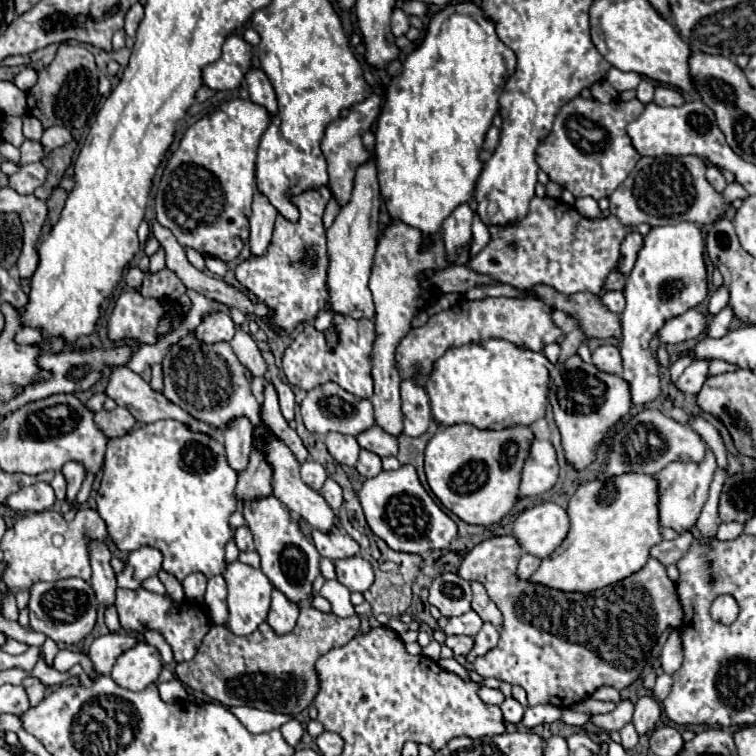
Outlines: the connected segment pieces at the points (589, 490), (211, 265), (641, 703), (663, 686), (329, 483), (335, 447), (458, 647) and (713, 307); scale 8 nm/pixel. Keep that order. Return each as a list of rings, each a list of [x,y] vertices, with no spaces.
[[[625,473],[605,481],[589,481],[579,485],[567,507],[571,529],[565,541],[553,551],[551,557],[541,561],[541,567],[531,575],[531,581],[543,583],[559,591],[581,591],[589,593],[617,583],[633,573],[637,573],[649,559],[649,549],[663,541],[659,525],[659,491],[657,479],[643,473]]]
[[[207,257],[205,263],[207,263],[207,269],[209,269],[213,275],[217,275],[217,277],[223,277],[223,275],[227,273],[227,263],[223,263],[223,261],[219,261],[219,259]]]
[[[641,697],[635,703],[635,711],[633,711],[633,721],[631,723],[635,725],[635,731],[639,735],[647,735],[649,731],[655,729],[655,723],[659,721],[659,715],[661,715],[659,703],[653,697]]]
[[[659,675],[657,685],[653,689],[653,697],[657,701],[663,701],[669,695],[669,691],[671,691],[671,675]]]
[[[331,477],[325,481],[325,485],[321,487],[319,493],[325,497],[325,501],[329,503],[329,507],[333,511],[337,511],[341,507],[341,503],[343,503],[343,491],[341,491],[341,487]]]
[[[327,433],[325,435],[325,445],[327,445],[331,457],[337,463],[355,467],[359,451],[361,451],[361,447],[359,447],[359,443],[357,443],[355,437],[343,435],[343,433]]]
[[[449,635],[445,645],[449,645],[453,649],[457,659],[465,659],[469,655],[469,651],[473,649],[475,641],[473,641],[473,637],[467,637],[467,635]]]
[[[721,285],[721,287],[717,287],[717,289],[713,291],[713,295],[709,297],[709,313],[711,313],[711,315],[717,315],[727,303],[729,303],[729,291],[727,291],[725,285]]]

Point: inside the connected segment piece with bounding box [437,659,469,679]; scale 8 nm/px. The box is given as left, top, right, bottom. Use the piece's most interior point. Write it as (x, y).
(451, 665)

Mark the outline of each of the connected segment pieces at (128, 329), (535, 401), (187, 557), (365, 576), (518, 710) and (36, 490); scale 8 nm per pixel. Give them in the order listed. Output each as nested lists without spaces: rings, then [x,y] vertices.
[[[129,289],[117,299],[115,309],[109,317],[109,337],[113,341],[133,339],[137,343],[153,345],[157,341],[157,323],[169,309],[169,301],[143,299],[139,291]]]
[[[509,341],[491,343],[495,347],[493,351],[485,343],[451,347],[435,363],[425,391],[437,423],[471,423],[477,429],[507,429],[513,425],[529,427],[533,421],[545,417],[549,373],[551,378],[559,376],[557,367],[543,353],[519,349]]]
[[[155,421],[123,437],[109,439],[101,487],[97,491],[97,513],[105,521],[117,549],[133,551],[149,545],[163,553],[163,571],[177,581],[183,581],[191,573],[203,573],[209,579],[221,575],[225,569],[225,545],[233,539],[229,517],[239,509],[235,485],[237,473],[227,463],[221,439],[191,433],[179,421]]]
[[[353,555],[353,557],[345,557],[335,563],[335,573],[337,573],[337,581],[341,581],[349,591],[367,591],[371,587],[373,581],[373,569],[371,565],[361,557],[361,555]]]
[[[507,697],[507,699],[501,703],[501,711],[503,711],[505,721],[509,721],[509,723],[521,723],[523,713],[525,713],[525,707],[523,707],[519,701],[515,701],[513,697]]]
[[[35,483],[35,485],[23,487],[5,499],[5,507],[19,513],[45,511],[45,509],[51,509],[53,503],[55,503],[55,495],[49,483]]]

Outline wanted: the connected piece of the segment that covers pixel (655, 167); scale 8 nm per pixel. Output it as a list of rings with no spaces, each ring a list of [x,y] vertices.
[[[663,155],[663,157],[641,157],[629,177],[615,189],[609,197],[609,211],[623,221],[627,227],[635,227],[639,223],[669,225],[693,221],[699,225],[709,225],[721,219],[729,207],[719,191],[705,177],[707,163],[697,155]]]

